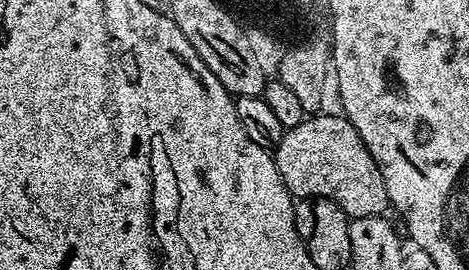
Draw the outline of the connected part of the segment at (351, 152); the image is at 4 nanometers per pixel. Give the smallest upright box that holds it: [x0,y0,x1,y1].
[272,115,390,217]

